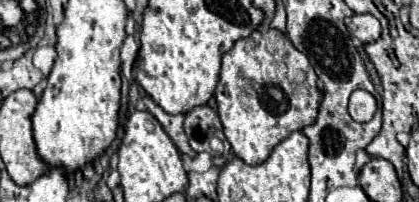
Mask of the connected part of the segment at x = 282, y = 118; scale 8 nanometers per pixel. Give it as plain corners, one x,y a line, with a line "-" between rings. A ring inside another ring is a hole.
262,27
254,31
250,37
240,39
234,43
232,51
228,51
222,57
222,73
220,83
216,87
216,103
218,103
218,115
224,125
224,135
232,145
232,151
238,159
242,159
248,165
260,165
268,159
270,151
284,141
290,133
300,131
302,127
308,127
316,121
318,105
322,101
322,95
316,87
316,73
304,53
300,53
290,39
272,27
-
280,97
286,99
286,103
278,103

